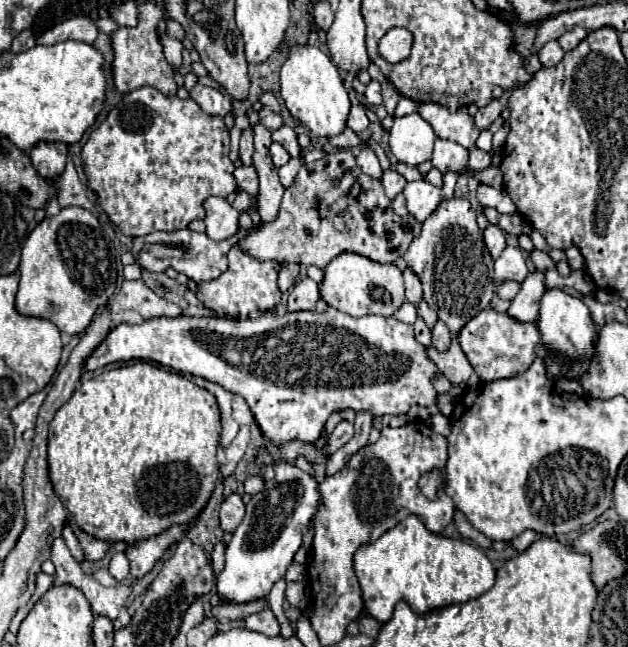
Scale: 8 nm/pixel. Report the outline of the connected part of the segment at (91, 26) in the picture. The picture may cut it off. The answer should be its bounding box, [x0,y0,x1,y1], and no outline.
[38,17,100,45]

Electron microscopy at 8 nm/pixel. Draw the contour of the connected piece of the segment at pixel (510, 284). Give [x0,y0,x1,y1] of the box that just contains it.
[496,281,520,299]

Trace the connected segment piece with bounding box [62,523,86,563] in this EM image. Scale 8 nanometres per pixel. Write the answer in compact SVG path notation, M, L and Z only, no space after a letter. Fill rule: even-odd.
M66 523L66 525L64 525L64 529L62 529L62 537L64 537L64 541L66 541L66 545L68 545L68 549L70 549L72 557L74 557L78 563L86 561L86 557L84 557L82 549L80 549L80 541L78 541L76 533L72 531L72 527L70 527L68 523Z

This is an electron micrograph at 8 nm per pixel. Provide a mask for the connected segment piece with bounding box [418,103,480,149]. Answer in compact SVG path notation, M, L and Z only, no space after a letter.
M424 103L424 105L420 105L418 113L420 113L420 117L424 117L424 121L428 121L432 125L434 133L440 139L456 141L466 149L476 147L480 129L476 129L474 117L468 113L468 107L460 107L456 113L450 113L442 105Z

